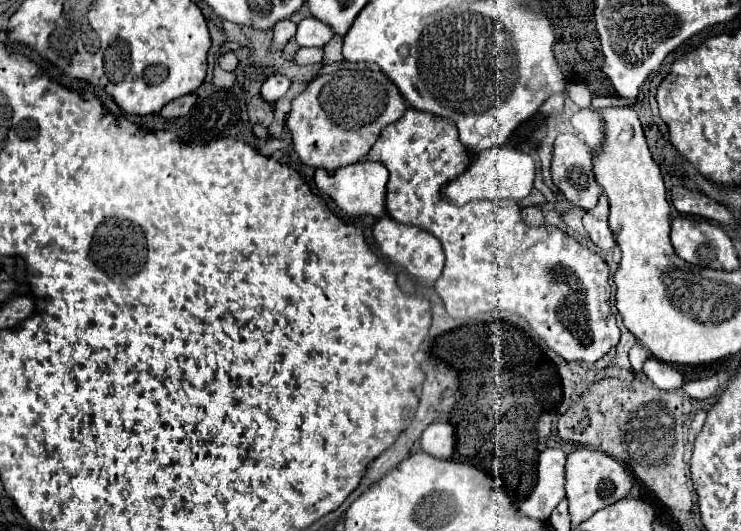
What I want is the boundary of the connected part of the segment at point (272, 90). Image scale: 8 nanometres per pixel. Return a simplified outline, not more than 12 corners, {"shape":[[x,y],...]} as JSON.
{"shape":[[271,75],[261,97],[267,103],[281,99],[291,87],[283,75]]}

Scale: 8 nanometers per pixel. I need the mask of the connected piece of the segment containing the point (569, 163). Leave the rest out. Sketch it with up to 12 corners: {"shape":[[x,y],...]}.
{"shape":[[575,135],[555,139],[551,175],[563,197],[593,209],[601,187],[591,149]]}

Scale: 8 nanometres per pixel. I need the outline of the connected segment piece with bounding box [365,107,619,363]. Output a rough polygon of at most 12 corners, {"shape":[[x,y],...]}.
{"shape":[[409,107],[365,161],[439,237],[451,317],[521,315],[565,361],[619,343],[609,267],[515,201],[441,193],[473,153]]}

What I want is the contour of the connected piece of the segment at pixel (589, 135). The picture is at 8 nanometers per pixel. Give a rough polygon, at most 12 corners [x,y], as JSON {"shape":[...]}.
{"shape":[[579,109],[571,117],[573,129],[589,147],[603,137],[601,117]]}

